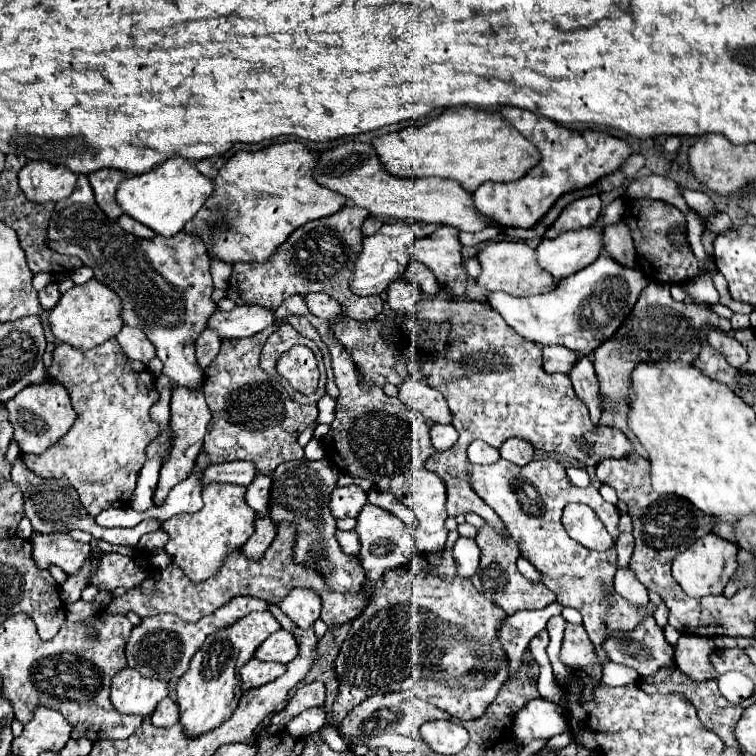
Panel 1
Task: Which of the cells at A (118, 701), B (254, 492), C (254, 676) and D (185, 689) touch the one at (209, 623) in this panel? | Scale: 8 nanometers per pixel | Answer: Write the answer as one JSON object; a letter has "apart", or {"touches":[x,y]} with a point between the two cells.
{"A":{"touches":[145,676]},"B":"apart","C":"apart","D":{"touches":[214,633]}}

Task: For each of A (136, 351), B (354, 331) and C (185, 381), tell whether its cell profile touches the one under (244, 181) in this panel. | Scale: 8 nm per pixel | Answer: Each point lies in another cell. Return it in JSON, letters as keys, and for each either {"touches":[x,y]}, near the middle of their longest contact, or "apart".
{"A":"apart","B":"apart","C":{"touches":[199,241]}}

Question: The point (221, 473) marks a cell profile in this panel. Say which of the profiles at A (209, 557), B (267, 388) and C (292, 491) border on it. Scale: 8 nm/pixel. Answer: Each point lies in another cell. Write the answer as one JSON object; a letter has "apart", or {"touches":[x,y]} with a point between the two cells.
{"A":{"touches":[224,482]},"B":{"touches":[237,460]},"C":"apart"}

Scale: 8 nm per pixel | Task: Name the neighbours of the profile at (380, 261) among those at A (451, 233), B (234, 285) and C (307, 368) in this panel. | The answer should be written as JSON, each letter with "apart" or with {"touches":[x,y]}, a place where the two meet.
{"A":{"touches":[410,247]},"B":{"touches":[354,271]},"C":"apart"}

